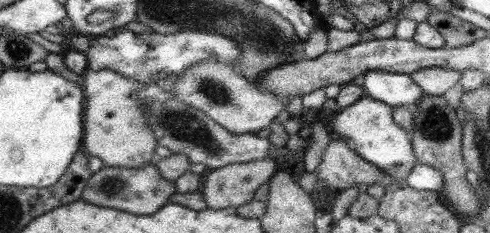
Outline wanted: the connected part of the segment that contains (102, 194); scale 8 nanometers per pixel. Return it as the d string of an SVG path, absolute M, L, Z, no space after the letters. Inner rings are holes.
M155 163L146 164L142 168L102 168L88 180L82 192L82 200L88 204L126 210L132 214L154 214L176 192L174 186L175 182L166 180Z

